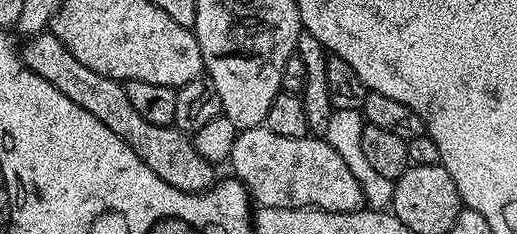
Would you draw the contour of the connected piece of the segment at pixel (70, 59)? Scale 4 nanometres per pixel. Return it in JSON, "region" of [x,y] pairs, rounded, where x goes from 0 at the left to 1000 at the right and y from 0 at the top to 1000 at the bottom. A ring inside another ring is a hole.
{"region":[[[101,141],[87,150],[64,150],[50,175],[48,201],[39,205],[37,231],[41,265],[60,295],[83,346],[99,346],[104,389],[122,397],[122,415],[137,415],[145,449],[161,449],[168,483],[191,500],[215,568],[238,585],[261,654],[277,688],[277,705],[286,705],[298,739],[308,739],[323,791],[331,791],[348,816],[402,816],[414,795],[412,765],[414,701],[404,697],[385,654],[377,654],[377,620],[371,590],[356,560],[344,560],[340,543],[329,534],[292,534],[292,517],[277,517],[269,500],[269,479],[257,462],[253,432],[246,415],[240,368],[228,342],[207,329],[199,312],[184,312],[184,295],[168,295],[168,278],[159,278],[153,256],[106,158]]]}

